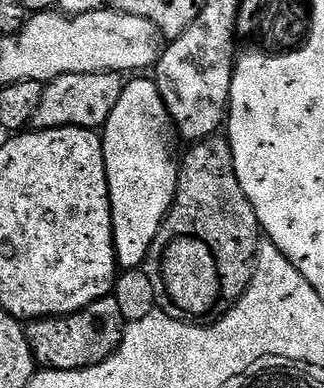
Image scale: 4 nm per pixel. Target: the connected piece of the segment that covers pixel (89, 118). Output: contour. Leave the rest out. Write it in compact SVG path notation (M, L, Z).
M120 73L59 75L45 85L32 128L62 129L74 125L80 129L100 130L107 123L111 111L115 111L115 103L119 103L119 95L123 95L125 82L126 78Z

